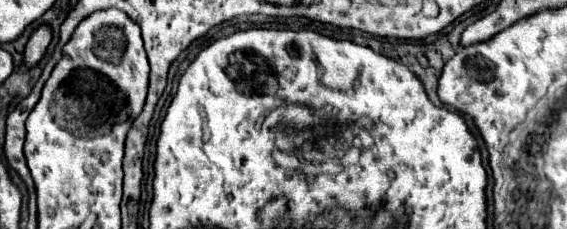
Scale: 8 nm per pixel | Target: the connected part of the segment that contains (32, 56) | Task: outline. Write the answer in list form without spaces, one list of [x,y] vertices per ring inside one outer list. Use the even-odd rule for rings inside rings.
[[[41,25],[33,35],[31,39],[27,41],[25,45],[25,51],[23,51],[23,65],[27,69],[31,69],[35,63],[39,63],[39,59],[43,57],[47,45],[51,43],[51,29],[47,25]]]

